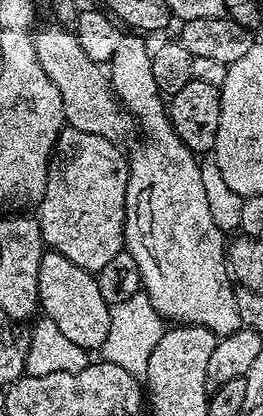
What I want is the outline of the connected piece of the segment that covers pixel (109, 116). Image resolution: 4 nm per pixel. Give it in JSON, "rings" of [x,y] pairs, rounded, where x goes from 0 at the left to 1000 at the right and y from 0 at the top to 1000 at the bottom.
{"rings":[[[205,55],[148,60],[125,91],[141,151],[156,151],[171,180],[186,180],[186,200],[202,200],[232,226],[243,293],[293,315],[338,315],[338,325],[384,325],[418,339],[468,344],[498,310],[506,320],[506,291],[437,240],[395,159],[323,132],[266,67]]]}

